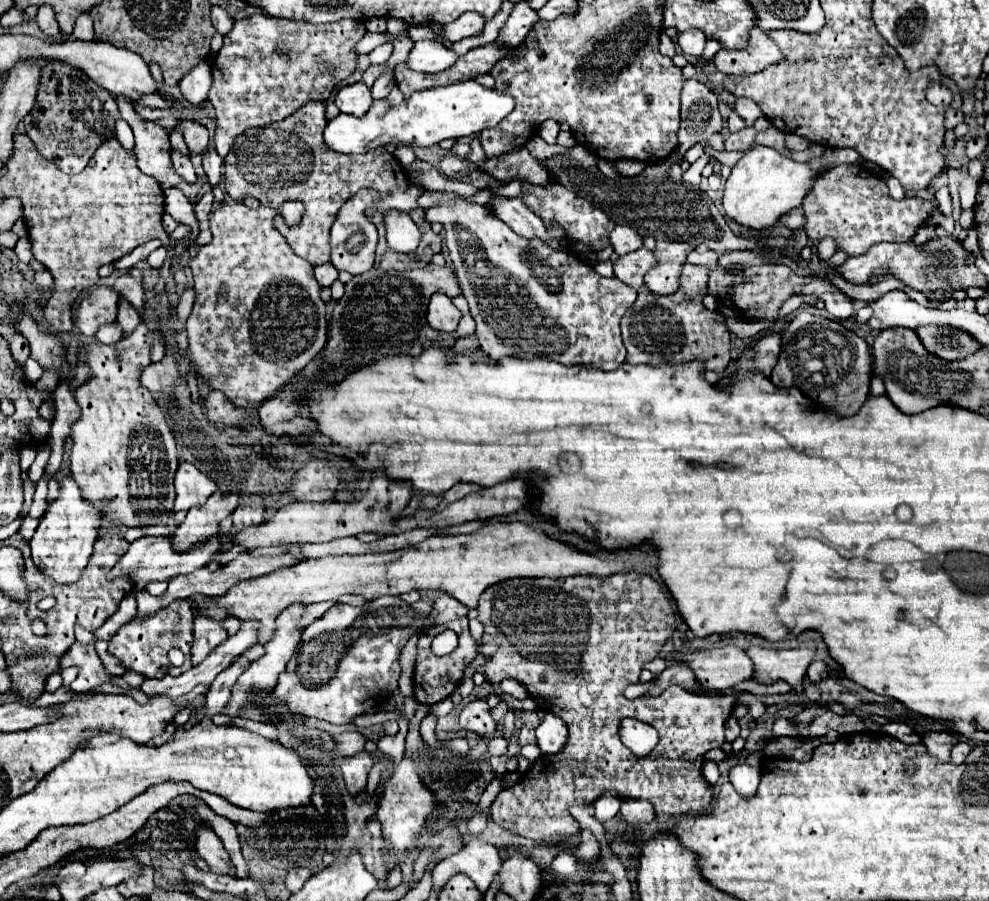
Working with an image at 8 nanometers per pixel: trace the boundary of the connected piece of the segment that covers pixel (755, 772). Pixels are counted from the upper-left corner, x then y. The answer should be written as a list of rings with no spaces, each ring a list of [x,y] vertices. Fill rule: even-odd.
[[[742,763],[742,765],[736,765],[730,769],[730,783],[742,797],[754,797],[758,783],[760,783],[760,775],[762,775],[760,767]]]

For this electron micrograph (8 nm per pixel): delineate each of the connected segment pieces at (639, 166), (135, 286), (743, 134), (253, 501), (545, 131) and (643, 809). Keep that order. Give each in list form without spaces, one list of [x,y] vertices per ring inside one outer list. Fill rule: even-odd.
[[[622,159],[622,161],[614,161],[614,167],[620,175],[624,177],[636,177],[640,175],[640,171],[646,167],[644,161],[630,161],[630,159]]]
[[[124,273],[122,277],[116,279],[114,289],[124,299],[128,299],[138,311],[142,311],[142,305],[144,305],[144,285],[142,285],[142,281],[136,281],[130,273]]]
[[[744,127],[738,133],[730,133],[726,137],[726,151],[748,151],[756,145],[756,129],[754,127]]]
[[[250,495],[246,497],[246,503],[244,507],[238,507],[234,513],[232,513],[232,529],[230,529],[230,535],[234,533],[240,533],[244,531],[246,527],[252,527],[252,525],[260,525],[262,519],[264,519],[264,507],[260,505],[262,503],[262,497],[260,495]]]
[[[546,121],[544,125],[540,125],[540,137],[546,141],[546,143],[556,143],[558,137],[558,123],[556,121]]]
[[[624,799],[620,807],[622,819],[632,825],[634,829],[642,829],[646,823],[654,819],[654,807],[648,801],[638,801],[638,799]]]

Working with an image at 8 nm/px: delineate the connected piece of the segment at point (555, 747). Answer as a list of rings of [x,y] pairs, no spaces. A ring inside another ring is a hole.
[[[548,713],[536,729],[536,739],[538,739],[538,747],[542,749],[544,755],[554,755],[554,753],[562,751],[568,741],[568,727],[562,719]]]

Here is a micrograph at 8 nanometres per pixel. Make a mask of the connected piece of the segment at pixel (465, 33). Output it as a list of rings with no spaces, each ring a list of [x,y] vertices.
[[[464,13],[458,21],[444,25],[444,35],[450,41],[460,41],[460,39],[466,39],[466,37],[474,37],[474,35],[482,33],[484,23],[486,23],[486,19],[482,19],[482,15]]]

